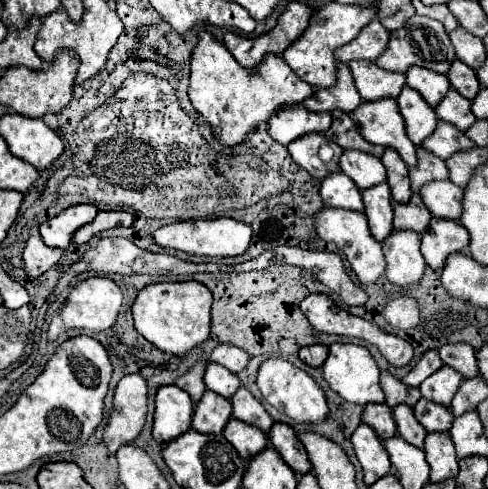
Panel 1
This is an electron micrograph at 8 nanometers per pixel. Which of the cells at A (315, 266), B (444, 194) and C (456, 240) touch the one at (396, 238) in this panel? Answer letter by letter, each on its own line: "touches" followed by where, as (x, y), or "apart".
A: apart
B: apart
C: touches (421, 252)

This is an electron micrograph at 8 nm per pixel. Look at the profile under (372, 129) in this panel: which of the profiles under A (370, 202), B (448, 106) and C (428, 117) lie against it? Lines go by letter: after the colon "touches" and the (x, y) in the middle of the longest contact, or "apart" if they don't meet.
A: apart
B: apart
C: touches (403, 124)

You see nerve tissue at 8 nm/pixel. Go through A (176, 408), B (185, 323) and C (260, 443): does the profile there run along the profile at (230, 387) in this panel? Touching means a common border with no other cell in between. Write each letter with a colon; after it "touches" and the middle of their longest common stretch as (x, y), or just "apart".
A: apart
B: apart
C: apart

